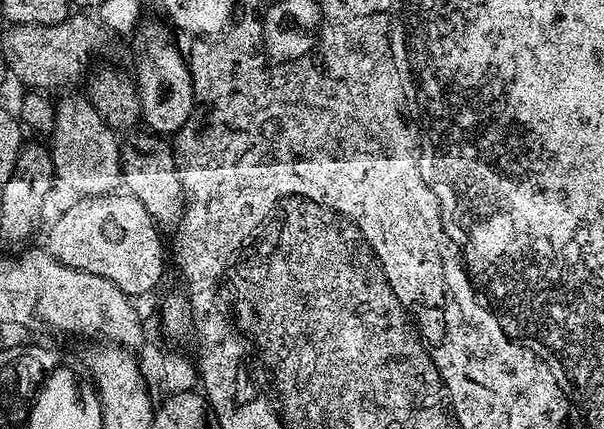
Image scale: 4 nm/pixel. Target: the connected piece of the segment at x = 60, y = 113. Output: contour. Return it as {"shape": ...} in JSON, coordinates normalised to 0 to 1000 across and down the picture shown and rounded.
{"shape":[[[104,221],[104,231],[91,240],[91,289],[83,315],[81,350],[89,373],[94,427],[134,459],[166,459],[190,450],[200,436],[204,413],[197,319],[169,280],[167,266],[141,221],[116,221]]]}

